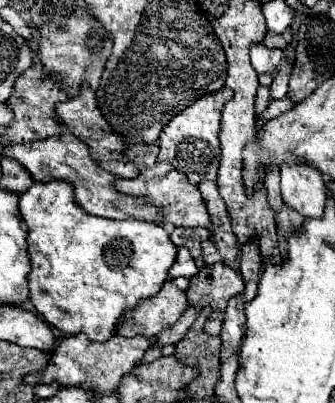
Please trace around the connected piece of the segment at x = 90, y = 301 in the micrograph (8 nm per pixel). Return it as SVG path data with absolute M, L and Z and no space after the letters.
M34 182L22 194L18 208L28 226L28 254L32 260L32 272L28 276L30 302L50 326L66 334L86 334L92 342L106 342L116 334L116 324L126 310L132 310L140 300L160 292L174 264L176 246L164 226L134 218L106 220L90 216L74 204L74 192L66 182Z

